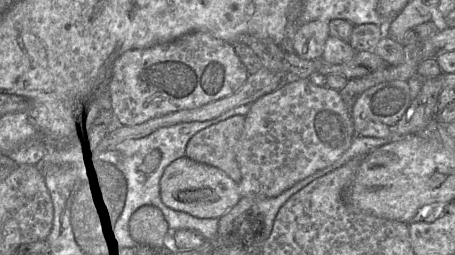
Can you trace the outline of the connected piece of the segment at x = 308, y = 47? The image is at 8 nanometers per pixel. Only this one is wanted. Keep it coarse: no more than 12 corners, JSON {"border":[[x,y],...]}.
{"border":[[328,22],[295,27],[294,53],[305,60],[322,59]]}

